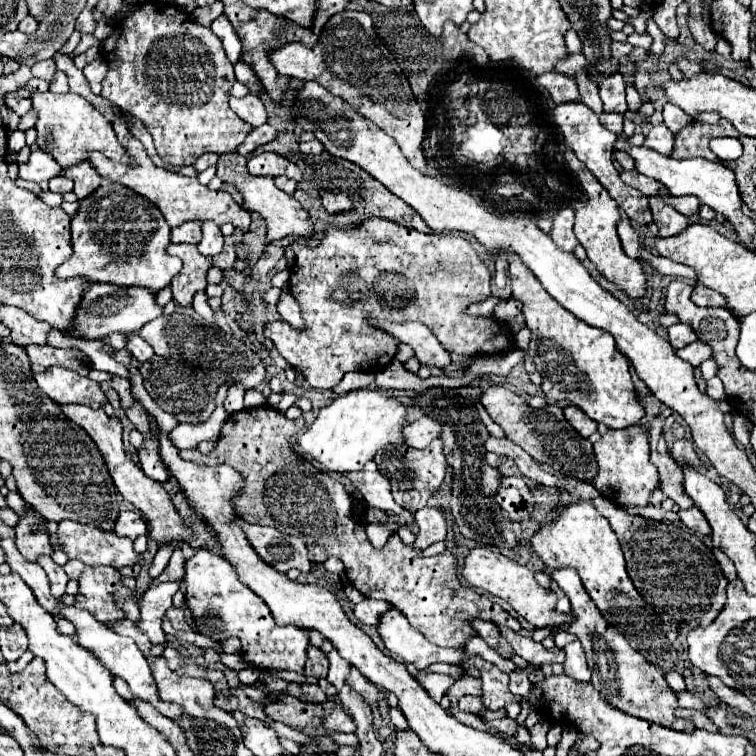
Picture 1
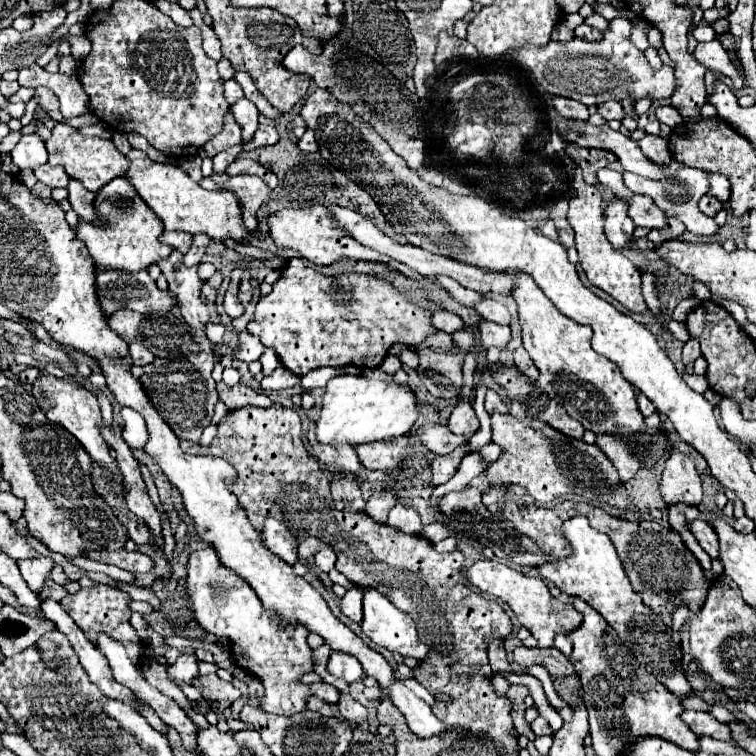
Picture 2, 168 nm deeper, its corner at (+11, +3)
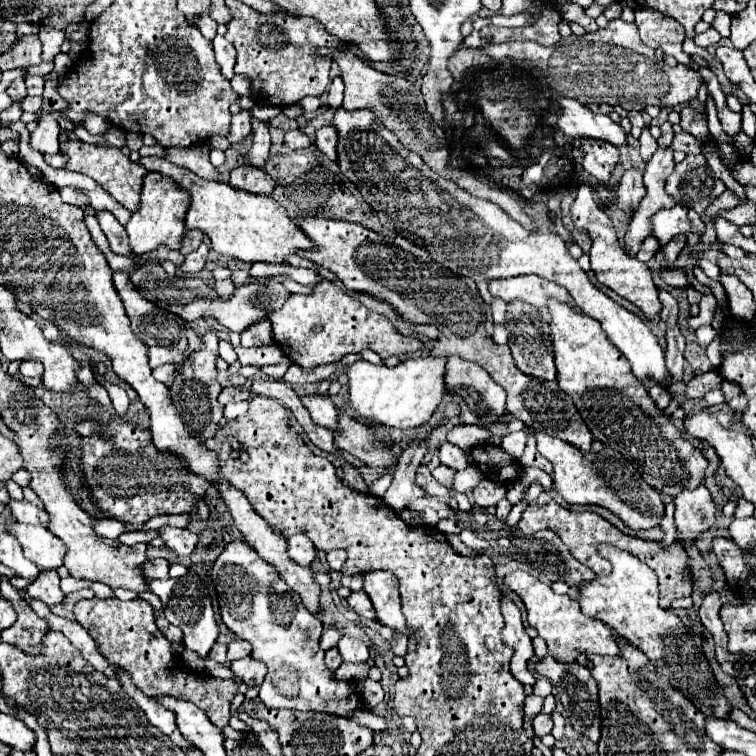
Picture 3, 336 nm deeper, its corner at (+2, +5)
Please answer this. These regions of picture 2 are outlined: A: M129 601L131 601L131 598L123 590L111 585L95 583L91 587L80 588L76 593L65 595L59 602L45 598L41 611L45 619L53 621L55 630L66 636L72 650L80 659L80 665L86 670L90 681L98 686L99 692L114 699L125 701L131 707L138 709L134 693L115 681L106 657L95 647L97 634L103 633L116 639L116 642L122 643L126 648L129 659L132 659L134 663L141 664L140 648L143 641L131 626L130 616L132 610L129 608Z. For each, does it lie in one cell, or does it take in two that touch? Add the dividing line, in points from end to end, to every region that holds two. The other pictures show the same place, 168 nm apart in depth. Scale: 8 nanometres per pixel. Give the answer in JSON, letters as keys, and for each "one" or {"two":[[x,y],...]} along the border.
{"A":{"two":[[58,602],[83,633],[94,642]]}}

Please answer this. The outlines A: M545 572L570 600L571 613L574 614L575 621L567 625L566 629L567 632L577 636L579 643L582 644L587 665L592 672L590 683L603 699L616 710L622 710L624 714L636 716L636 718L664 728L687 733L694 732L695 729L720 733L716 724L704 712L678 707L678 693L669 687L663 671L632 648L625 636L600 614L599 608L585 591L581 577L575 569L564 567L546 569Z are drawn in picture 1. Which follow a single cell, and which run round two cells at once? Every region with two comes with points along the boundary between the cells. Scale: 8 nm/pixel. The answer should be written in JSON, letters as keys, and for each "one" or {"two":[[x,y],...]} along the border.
{"A":{"two":[[678,707],[674,713],[681,718],[689,719],[696,728]]}}

